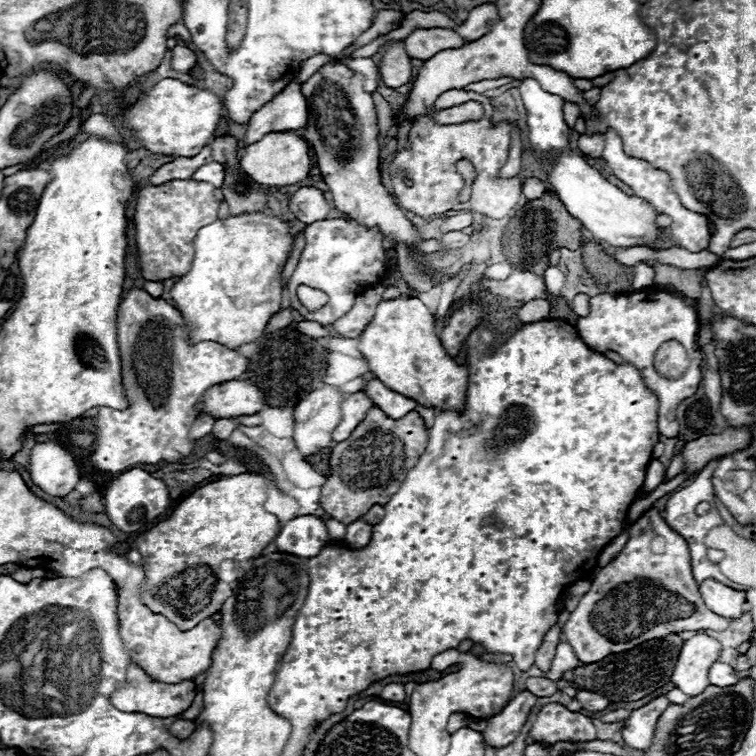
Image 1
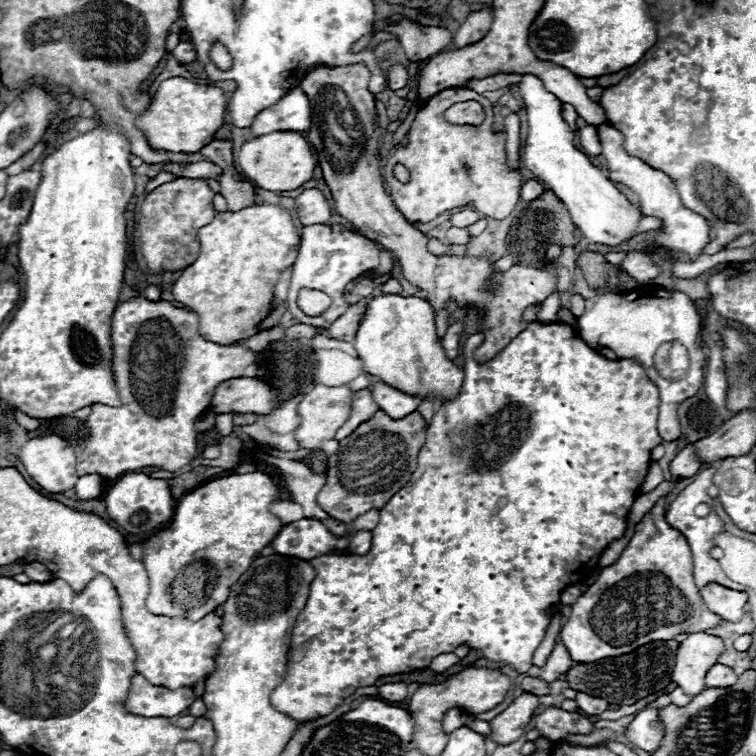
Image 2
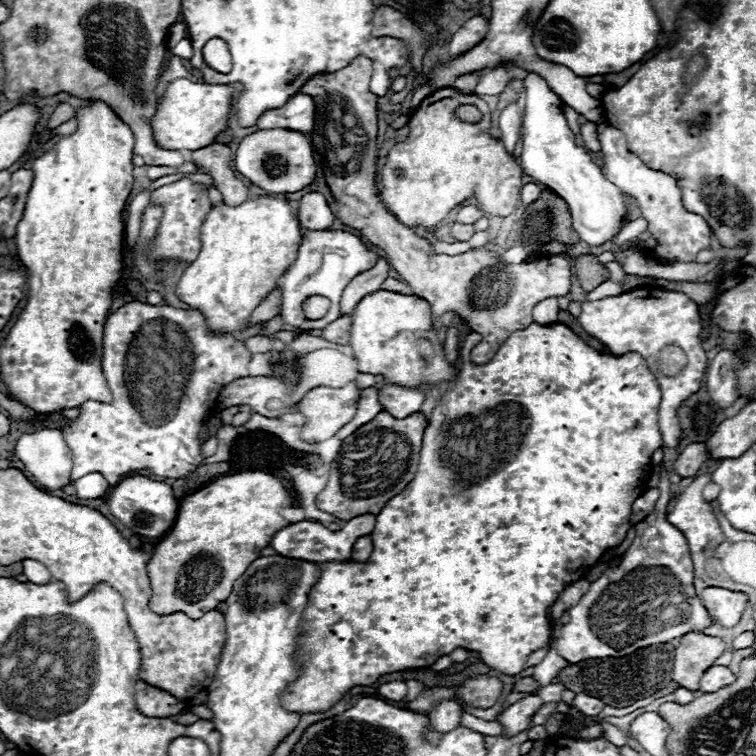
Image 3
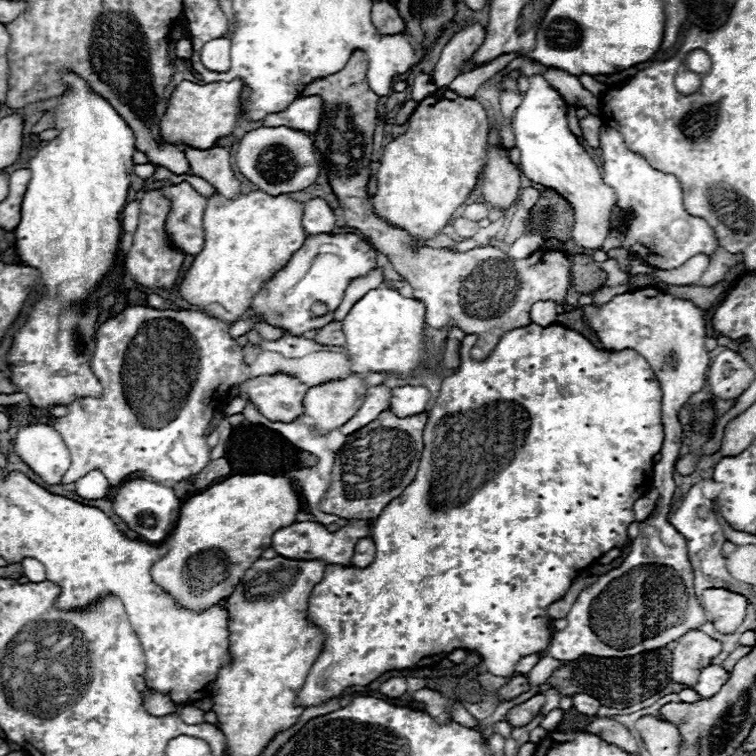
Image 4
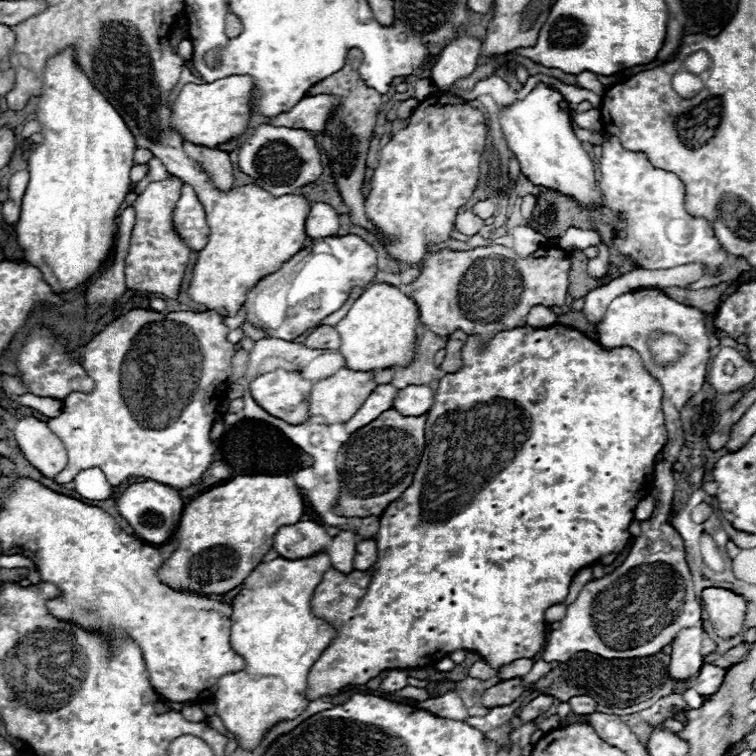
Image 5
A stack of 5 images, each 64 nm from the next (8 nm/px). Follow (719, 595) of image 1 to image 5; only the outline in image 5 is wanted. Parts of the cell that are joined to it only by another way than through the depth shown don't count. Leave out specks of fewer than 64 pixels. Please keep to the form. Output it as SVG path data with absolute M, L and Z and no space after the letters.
M706 588L702 590L702 602L718 636L732 638L742 630L746 616L744 596L724 588Z

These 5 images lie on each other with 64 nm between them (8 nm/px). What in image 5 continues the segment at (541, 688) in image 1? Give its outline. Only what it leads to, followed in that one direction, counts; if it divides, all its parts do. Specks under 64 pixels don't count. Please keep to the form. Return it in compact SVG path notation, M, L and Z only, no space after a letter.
M510 678L510 680L504 680L504 682L492 686L490 690L486 690L486 692L480 696L480 700L482 700L482 704L488 706L488 708L506 706L506 704L514 702L522 692L524 692L522 678Z

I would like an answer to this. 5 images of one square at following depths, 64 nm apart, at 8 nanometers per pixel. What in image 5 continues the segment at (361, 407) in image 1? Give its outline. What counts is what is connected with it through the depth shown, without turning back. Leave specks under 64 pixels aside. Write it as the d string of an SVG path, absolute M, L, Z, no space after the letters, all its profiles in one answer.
M380 384L372 390L372 394L366 398L366 402L362 404L362 408L344 424L346 432L352 434L356 432L358 428L370 424L372 420L376 420L382 412L390 410L392 408L392 402L394 402L394 392L398 392L394 386L390 384Z

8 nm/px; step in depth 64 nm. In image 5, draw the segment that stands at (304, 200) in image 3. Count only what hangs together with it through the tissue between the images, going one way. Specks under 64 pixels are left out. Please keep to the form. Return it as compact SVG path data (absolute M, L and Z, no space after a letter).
M314 202L310 206L308 218L306 218L306 234L312 240L326 238L326 236L336 236L338 228L340 228L338 212L332 206L328 206L324 202Z

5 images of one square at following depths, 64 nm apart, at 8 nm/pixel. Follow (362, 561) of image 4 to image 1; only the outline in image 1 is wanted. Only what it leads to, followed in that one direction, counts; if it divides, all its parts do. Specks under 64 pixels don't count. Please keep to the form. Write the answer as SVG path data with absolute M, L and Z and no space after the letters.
M358 518L358 520L354 520L352 524L346 526L344 542L350 548L362 548L370 542L370 534L372 534L372 526L368 522L364 522L362 518Z

